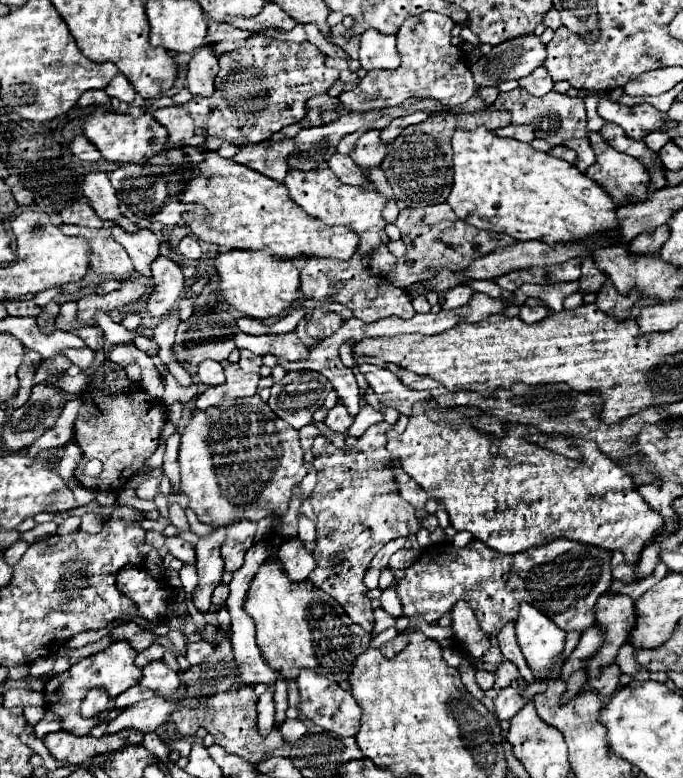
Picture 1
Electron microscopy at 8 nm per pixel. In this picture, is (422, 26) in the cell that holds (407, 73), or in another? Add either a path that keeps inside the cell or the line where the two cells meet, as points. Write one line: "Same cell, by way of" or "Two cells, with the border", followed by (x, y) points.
Same cell, by way of (411, 50)

